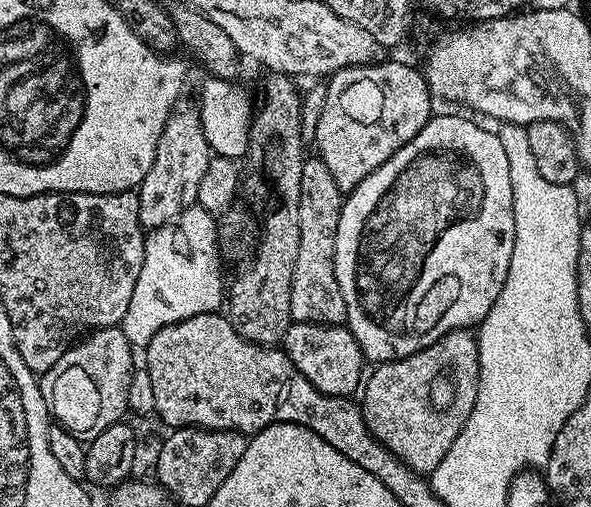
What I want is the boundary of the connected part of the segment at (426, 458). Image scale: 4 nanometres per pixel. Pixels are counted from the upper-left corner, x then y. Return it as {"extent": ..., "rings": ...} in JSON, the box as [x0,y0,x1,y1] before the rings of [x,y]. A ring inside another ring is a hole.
{"extent":[362,330,480,477],"rings":[[[471,330],[451,331],[410,357],[371,368],[362,387],[362,410],[370,433],[409,469],[425,477],[446,457],[478,397],[480,345]]]}

